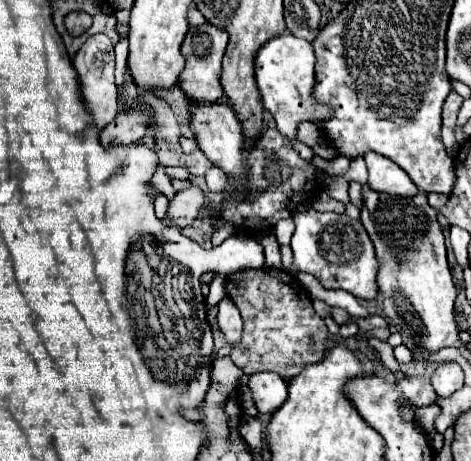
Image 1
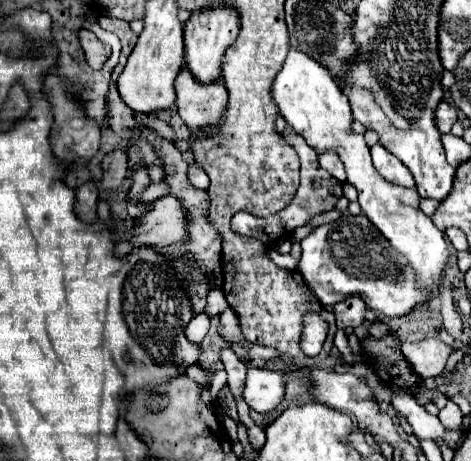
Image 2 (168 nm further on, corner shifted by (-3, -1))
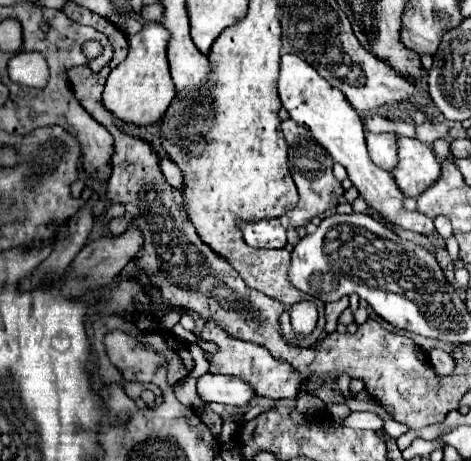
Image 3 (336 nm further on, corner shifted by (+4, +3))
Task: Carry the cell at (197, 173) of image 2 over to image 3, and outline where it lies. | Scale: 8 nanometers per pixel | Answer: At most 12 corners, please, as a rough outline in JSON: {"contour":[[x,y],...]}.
{"contour":[[170,158],[160,160],[160,168],[170,186],[182,188],[182,170]]}

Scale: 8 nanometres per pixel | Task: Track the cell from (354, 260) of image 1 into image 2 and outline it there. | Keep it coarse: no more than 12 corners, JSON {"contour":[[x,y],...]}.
{"contour":[[363,214],[301,240],[323,306],[357,294],[403,318],[431,300]]}

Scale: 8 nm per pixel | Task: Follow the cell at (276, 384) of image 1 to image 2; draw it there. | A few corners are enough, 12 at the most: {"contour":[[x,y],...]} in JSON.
{"contour":[[247,370],[243,400],[267,414],[283,400],[279,372]]}

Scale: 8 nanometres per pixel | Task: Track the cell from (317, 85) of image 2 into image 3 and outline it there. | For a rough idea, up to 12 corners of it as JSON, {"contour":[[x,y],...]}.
{"contour":[[282,54],[278,94],[382,220],[424,236],[372,164],[364,122],[310,64]]}

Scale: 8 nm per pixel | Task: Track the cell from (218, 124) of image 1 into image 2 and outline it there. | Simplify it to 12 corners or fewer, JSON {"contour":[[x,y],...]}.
{"contour":[[183,66],[175,80],[177,112],[191,132],[213,128],[227,88],[199,84]]}

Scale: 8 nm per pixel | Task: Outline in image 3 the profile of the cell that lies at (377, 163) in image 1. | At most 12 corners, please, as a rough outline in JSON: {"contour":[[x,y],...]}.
{"contour":[[366,134],[368,154],[376,166],[398,166],[394,134]]}

